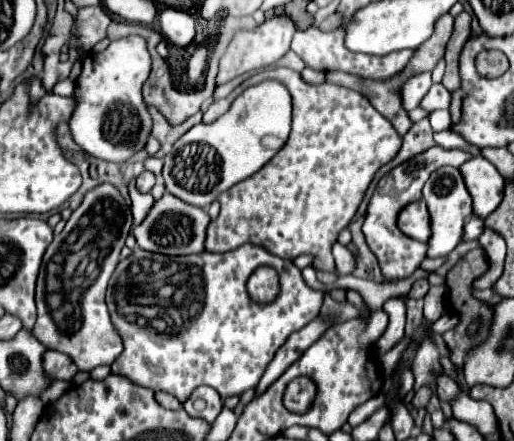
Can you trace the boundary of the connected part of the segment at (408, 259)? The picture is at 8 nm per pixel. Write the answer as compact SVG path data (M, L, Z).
M433 146L421 154L417 154L415 158L409 158L407 162L403 162L401 166L393 168L389 174L385 174L371 200L367 206L367 214L365 214L365 222L363 222L363 234L367 240L367 246L371 248L371 252L377 256L379 266L383 270L383 276L387 280L397 280L397 254L399 254L399 262L405 270L415 270L419 266L419 262L427 256L427 244L417 242L409 236L405 236L399 228L397 228L397 214L411 202L421 200L421 190L425 186L425 182L429 180L431 172L435 172L441 166L455 166L459 168L463 162L467 162L469 158L473 158L467 150L461 148L441 148L441 146Z

